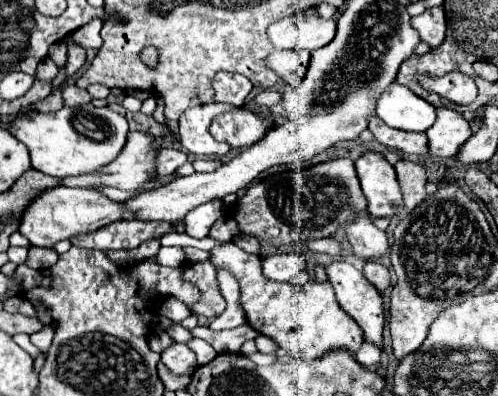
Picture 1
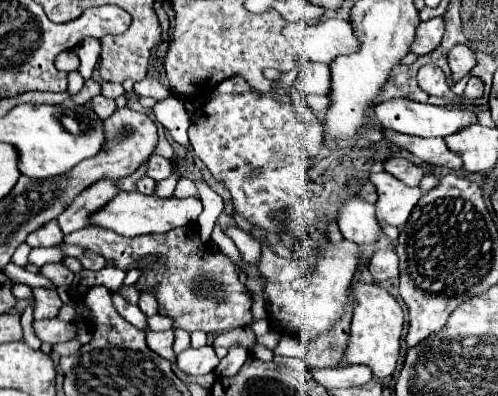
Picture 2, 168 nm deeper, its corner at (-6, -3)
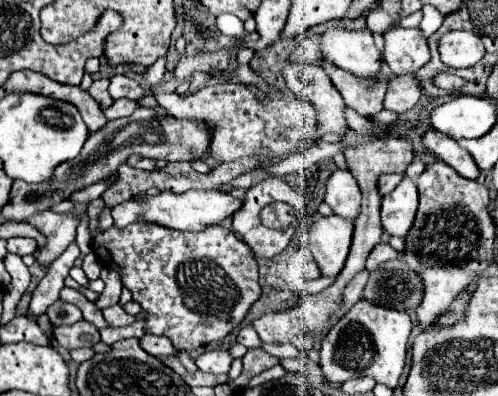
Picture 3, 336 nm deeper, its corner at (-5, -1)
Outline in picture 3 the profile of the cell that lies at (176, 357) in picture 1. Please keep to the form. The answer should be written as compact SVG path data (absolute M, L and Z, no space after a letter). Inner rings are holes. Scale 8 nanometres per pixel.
M213 349L197 357L197 367L205 373L229 373L233 357L227 349Z

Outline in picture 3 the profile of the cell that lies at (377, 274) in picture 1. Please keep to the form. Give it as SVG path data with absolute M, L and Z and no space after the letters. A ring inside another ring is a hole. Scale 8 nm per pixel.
M381 241L381 243L377 243L377 245L373 247L373 251L371 251L369 257L367 257L367 271L373 271L379 263L391 261L391 259L395 259L395 257L397 257L397 251L395 251L389 243Z

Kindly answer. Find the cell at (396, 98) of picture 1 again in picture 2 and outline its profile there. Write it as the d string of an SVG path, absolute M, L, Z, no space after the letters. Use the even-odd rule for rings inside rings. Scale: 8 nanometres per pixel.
M396 97L390 101L382 101L374 107L374 115L380 121L382 127L394 129L398 133L406 135L418 135L418 137L446 137L456 133L458 129L464 129L470 123L476 123L476 115L466 109L458 107L436 107L436 105L426 105L426 103L416 103L404 97Z

